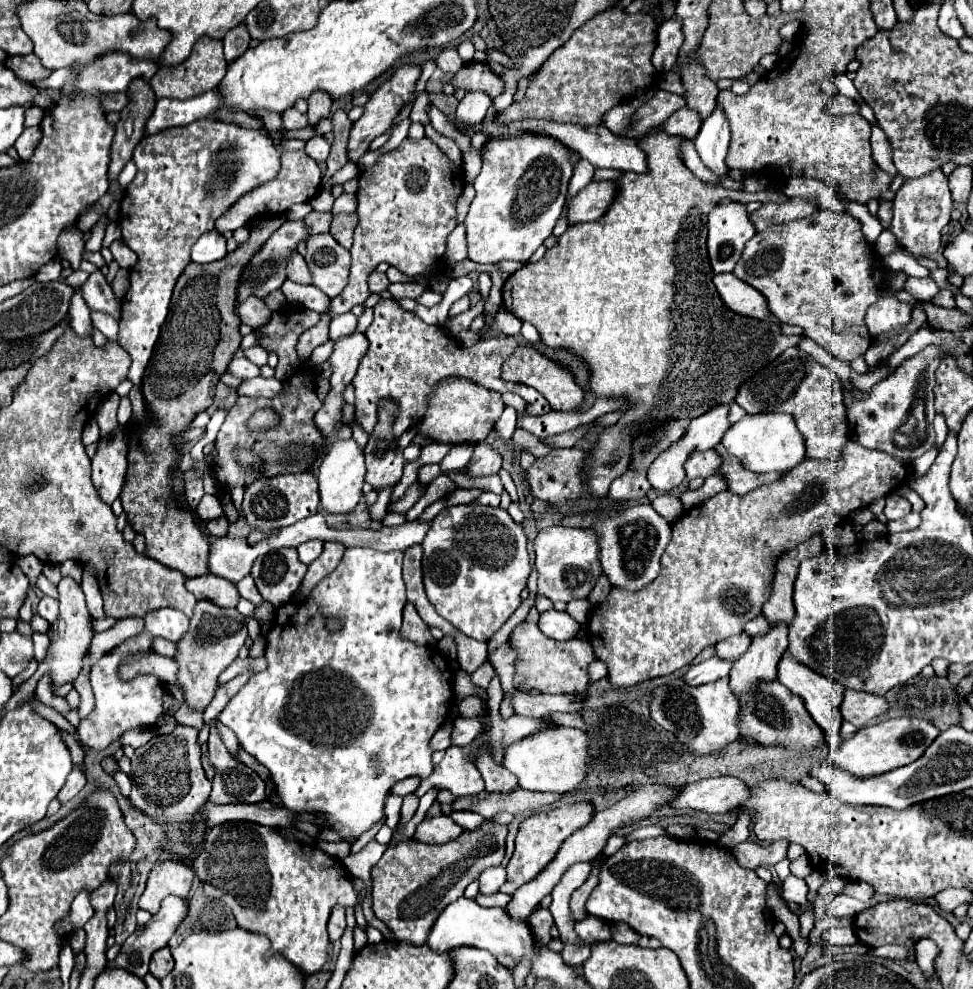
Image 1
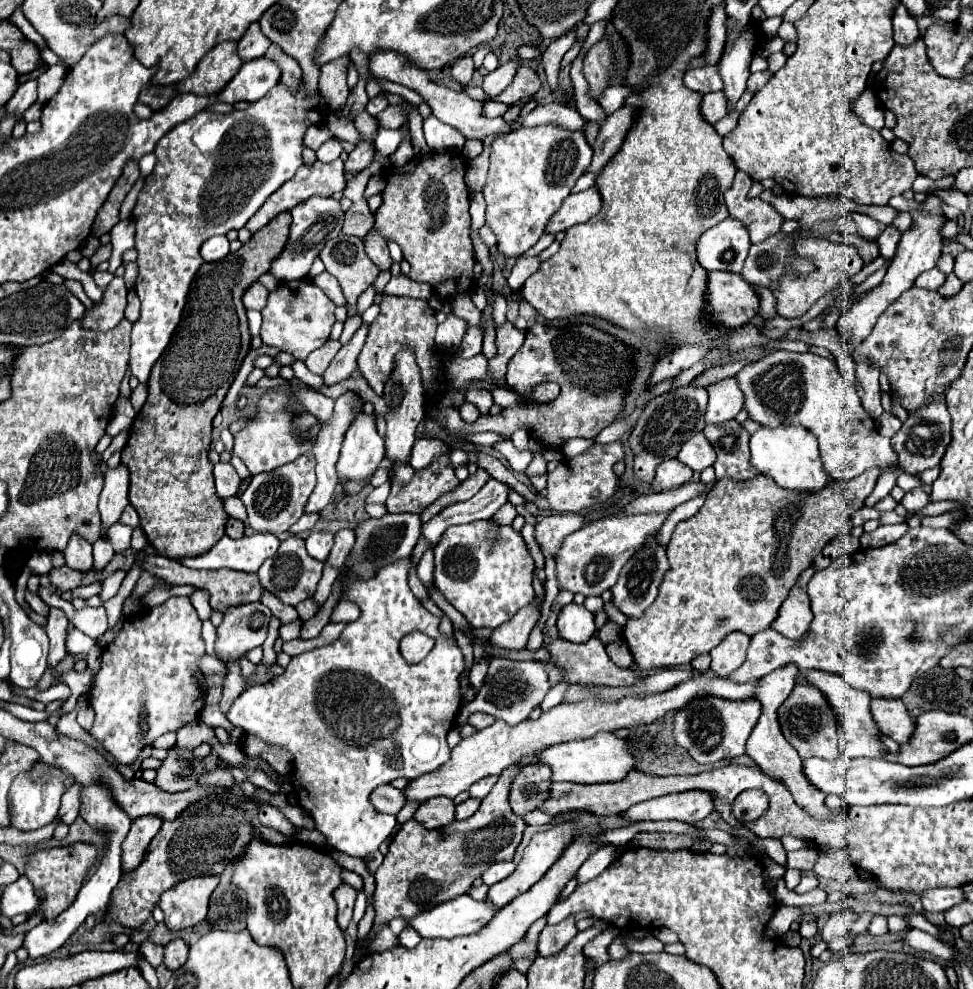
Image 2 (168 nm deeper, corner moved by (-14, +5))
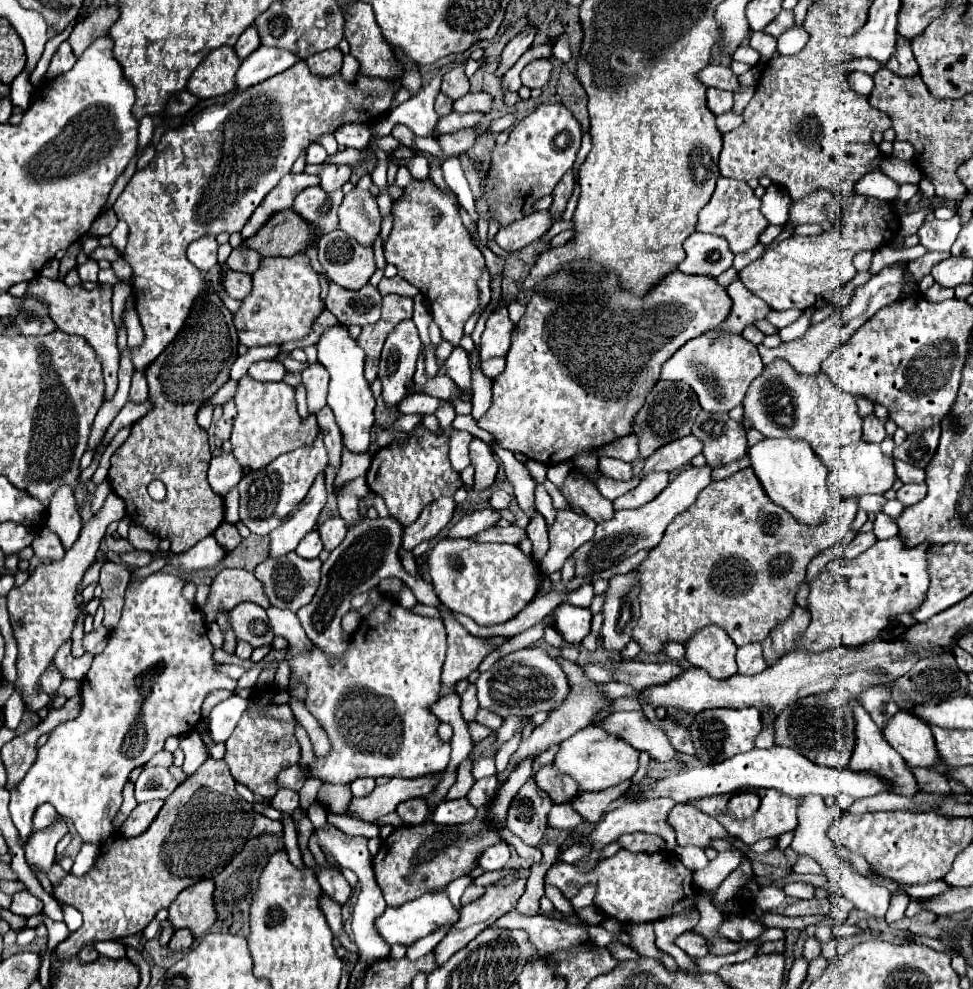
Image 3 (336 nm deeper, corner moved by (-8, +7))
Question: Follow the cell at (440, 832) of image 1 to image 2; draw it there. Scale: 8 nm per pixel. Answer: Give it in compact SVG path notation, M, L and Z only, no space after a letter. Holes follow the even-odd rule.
M432 798L418 806L412 816L424 828L440 828L454 822L454 802L450 798Z

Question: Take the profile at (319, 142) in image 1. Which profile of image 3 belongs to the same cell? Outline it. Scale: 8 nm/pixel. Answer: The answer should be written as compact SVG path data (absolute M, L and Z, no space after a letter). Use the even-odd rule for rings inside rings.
M310 144L308 152L306 152L306 162L308 164L322 164L326 160L326 150L320 144Z

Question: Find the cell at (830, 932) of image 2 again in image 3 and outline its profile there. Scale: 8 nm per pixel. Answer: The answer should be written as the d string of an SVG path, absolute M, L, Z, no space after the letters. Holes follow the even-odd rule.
M812 936L812 938L808 938L806 940L806 944L804 944L804 958L808 958L808 960L812 960L812 958L816 958L818 954L820 954L820 940L816 938L816 936Z

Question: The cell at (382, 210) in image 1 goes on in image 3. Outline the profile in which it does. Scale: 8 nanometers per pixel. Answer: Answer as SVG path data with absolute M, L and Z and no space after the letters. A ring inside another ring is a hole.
M430 176L426 180L412 180L404 188L404 194L394 200L392 216L394 226L384 244L386 262L394 264L398 274L430 300L432 316L440 326L442 338L458 346L464 322L478 306L476 280L484 268L484 256L460 220L456 194L440 190Z

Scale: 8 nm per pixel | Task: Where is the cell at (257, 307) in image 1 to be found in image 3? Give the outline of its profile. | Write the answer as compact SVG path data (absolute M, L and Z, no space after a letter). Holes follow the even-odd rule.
M226 270L222 276L222 284L224 284L224 290L228 292L228 296L236 298L236 300L244 300L252 292L252 278L242 272Z

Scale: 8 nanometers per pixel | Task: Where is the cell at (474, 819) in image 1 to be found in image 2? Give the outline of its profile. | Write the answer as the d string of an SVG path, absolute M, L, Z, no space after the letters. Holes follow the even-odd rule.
M468 798L466 802L458 804L456 806L456 820L464 820L464 818L470 818L480 806L480 800L474 800L474 798Z

